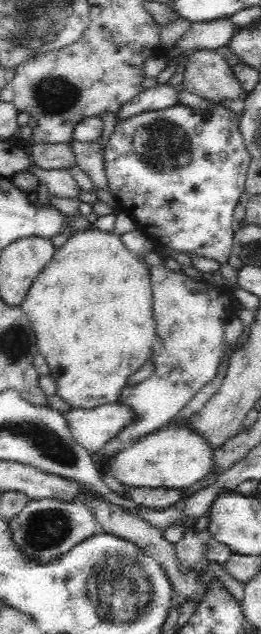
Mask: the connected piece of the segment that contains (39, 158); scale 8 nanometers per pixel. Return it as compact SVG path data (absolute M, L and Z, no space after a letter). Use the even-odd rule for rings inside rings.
M68 142L61 144L35 143L29 147L29 157L39 169L70 169L76 159Z

